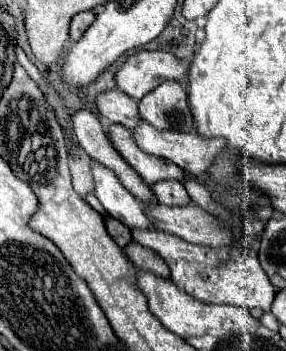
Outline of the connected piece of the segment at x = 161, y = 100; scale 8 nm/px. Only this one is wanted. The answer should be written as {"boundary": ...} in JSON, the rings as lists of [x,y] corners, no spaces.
{"boundary":[[[165,80],[145,94],[139,102],[139,114],[143,120],[149,120],[149,124],[161,130],[193,130],[193,118],[189,114],[185,90],[175,80]]]}

